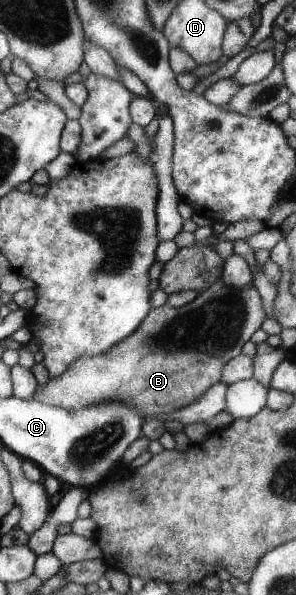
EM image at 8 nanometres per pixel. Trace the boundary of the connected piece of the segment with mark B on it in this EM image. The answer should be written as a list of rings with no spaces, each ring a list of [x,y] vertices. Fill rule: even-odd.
[[[221,281],[216,282],[183,307],[166,303],[151,310],[139,329],[116,343],[105,355],[84,355],[61,375],[50,378],[45,386],[38,384],[31,400],[66,410],[79,410],[109,400],[126,400],[140,416],[180,410],[201,399],[213,385],[221,381],[226,364],[241,354],[243,345],[260,329],[265,319],[261,297],[256,289],[240,292]]]

